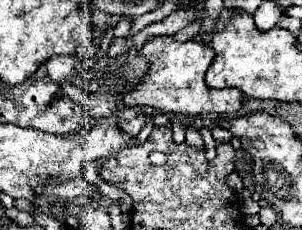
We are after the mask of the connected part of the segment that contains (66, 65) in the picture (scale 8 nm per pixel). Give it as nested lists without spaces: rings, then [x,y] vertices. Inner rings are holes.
[[[57,55],[57,59],[49,59],[49,63],[45,63],[49,77],[59,85],[63,81],[71,81],[71,73],[75,65],[77,65],[75,57],[69,57],[69,55]]]

